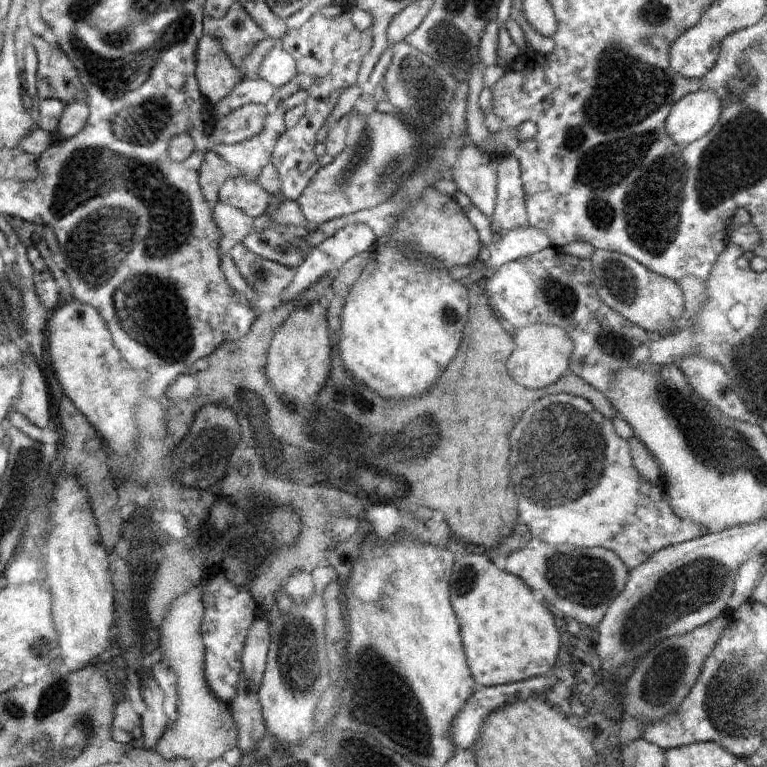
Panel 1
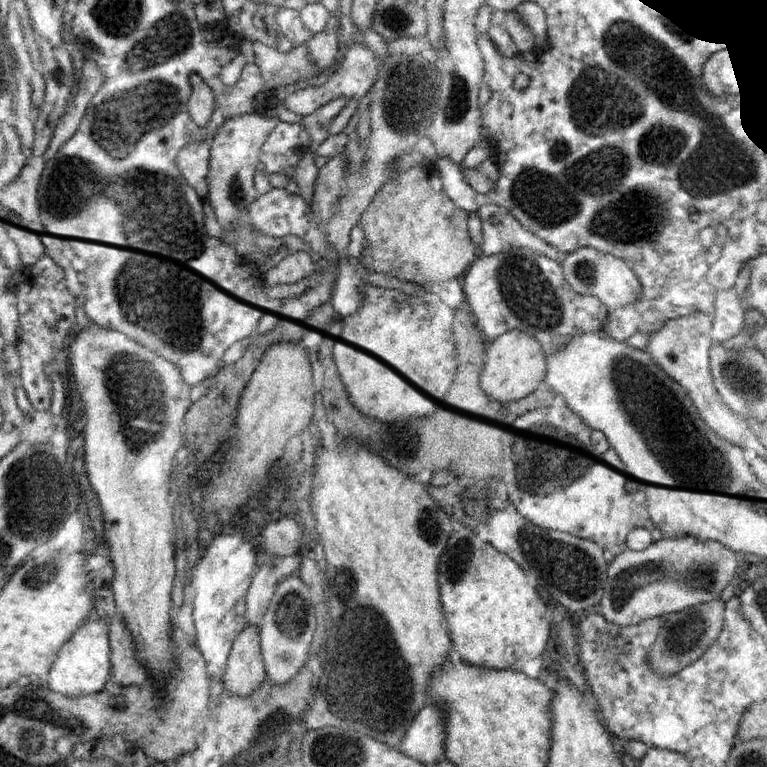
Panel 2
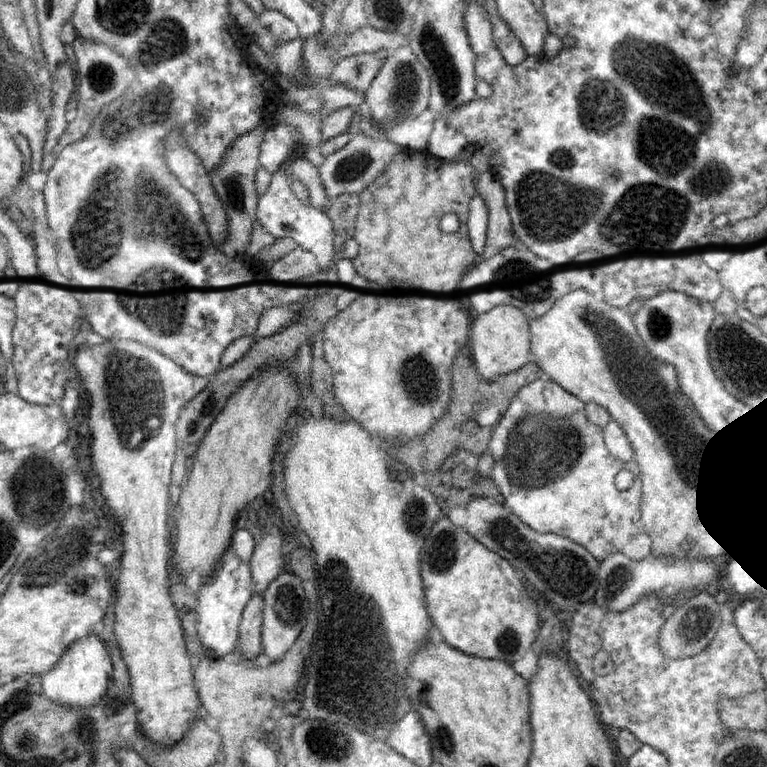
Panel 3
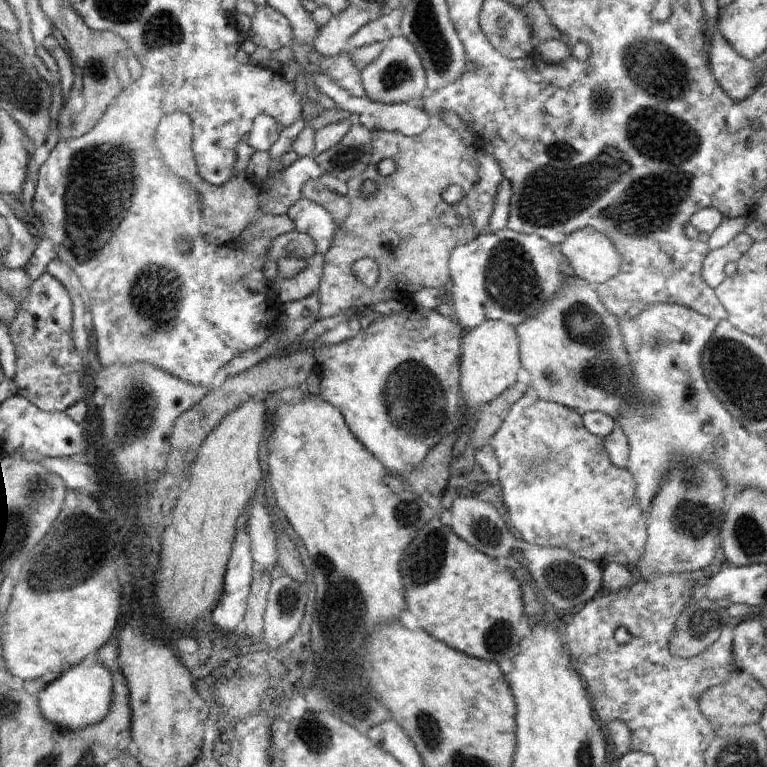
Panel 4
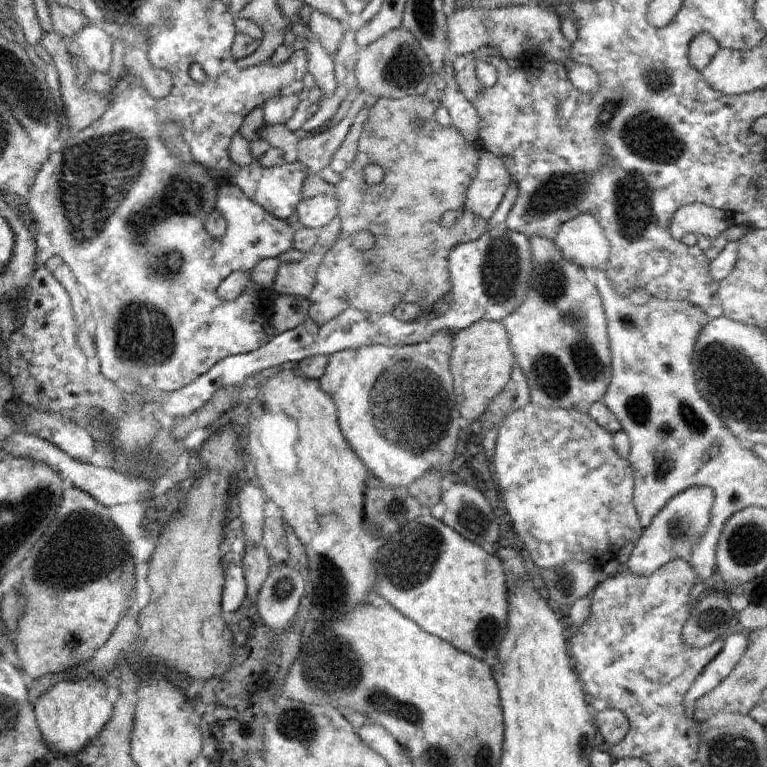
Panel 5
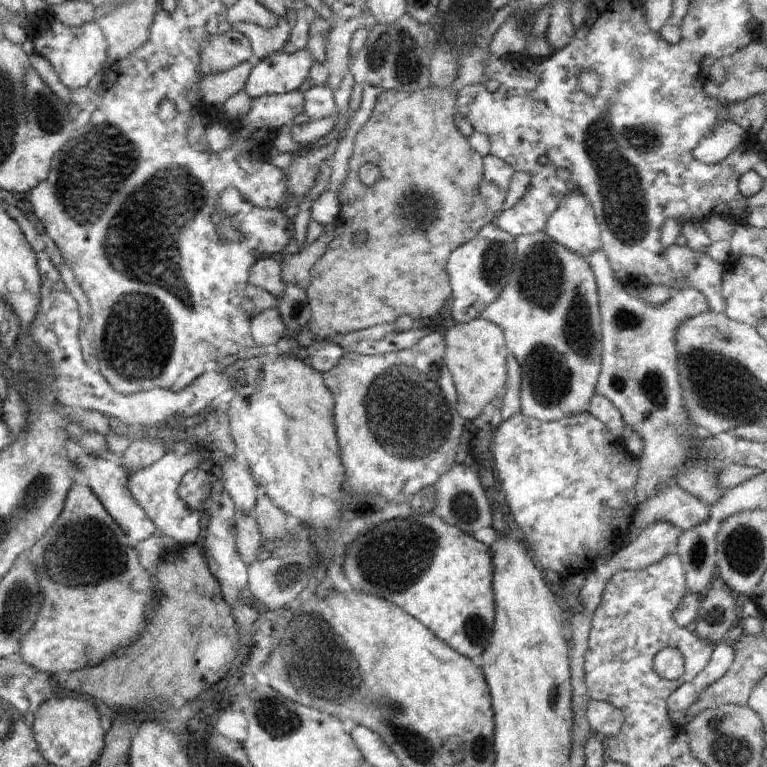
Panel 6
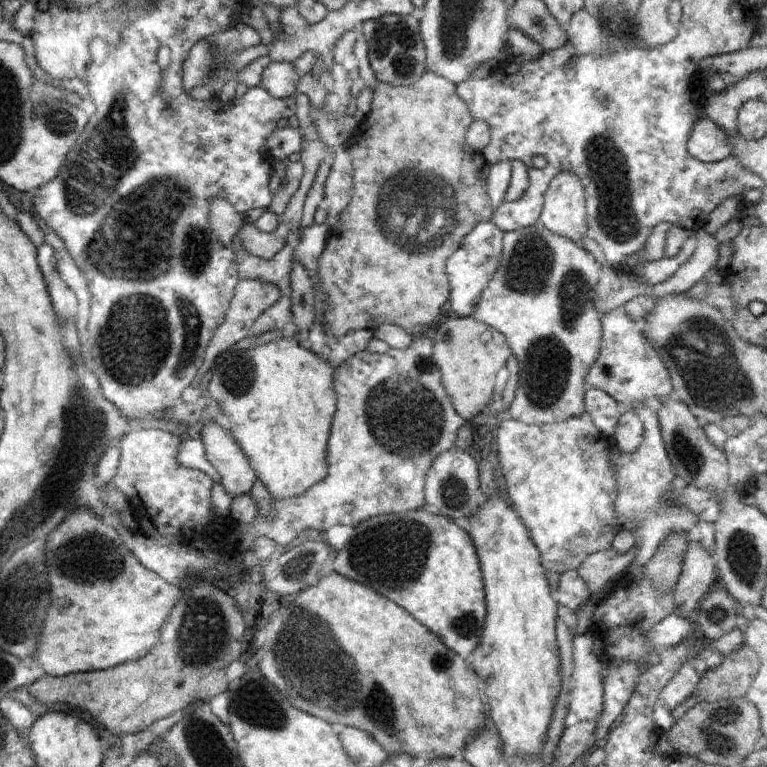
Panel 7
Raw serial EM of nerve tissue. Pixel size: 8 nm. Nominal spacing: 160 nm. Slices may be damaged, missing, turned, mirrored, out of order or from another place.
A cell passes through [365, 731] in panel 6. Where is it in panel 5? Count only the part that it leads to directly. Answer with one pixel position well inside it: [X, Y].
[374, 735]

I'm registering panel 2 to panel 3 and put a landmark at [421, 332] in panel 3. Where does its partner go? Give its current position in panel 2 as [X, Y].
[418, 358]

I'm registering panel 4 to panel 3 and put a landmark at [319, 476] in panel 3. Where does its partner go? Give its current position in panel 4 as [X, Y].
[320, 487]

